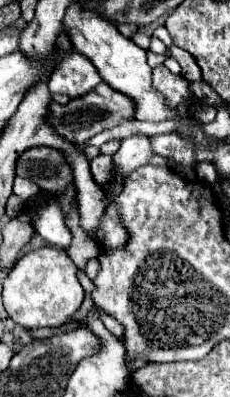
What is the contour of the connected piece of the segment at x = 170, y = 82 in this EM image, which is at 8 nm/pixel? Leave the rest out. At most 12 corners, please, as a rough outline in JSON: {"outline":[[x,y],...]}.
{"outline":[[163,65],[153,69],[153,87],[177,109],[191,97],[189,81]]}

